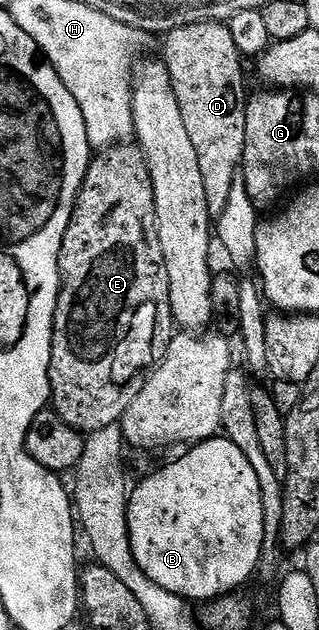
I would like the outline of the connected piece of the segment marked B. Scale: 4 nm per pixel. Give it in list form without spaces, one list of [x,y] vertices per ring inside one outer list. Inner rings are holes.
[[[208,437],[182,453],[185,454],[178,461],[155,470],[150,477],[132,486],[128,494],[129,538],[131,551],[151,583],[190,603],[204,603],[240,590],[241,584],[259,569],[265,547],[263,499],[259,495],[255,470],[228,437]]]

